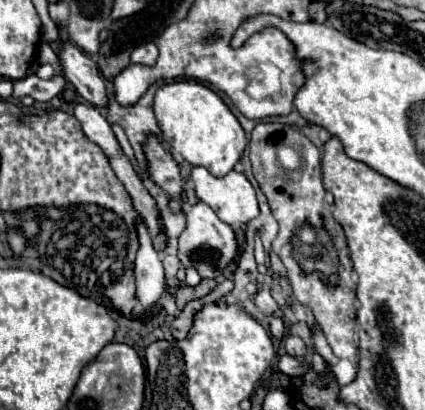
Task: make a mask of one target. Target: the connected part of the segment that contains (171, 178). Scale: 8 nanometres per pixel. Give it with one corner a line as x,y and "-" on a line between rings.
154,137
146,143
146,157
148,157
148,169
156,185
160,185
170,197
172,197
172,211
178,211
182,203
182,191
184,191
184,179
180,175
180,167
174,161
172,153
166,145
158,143

